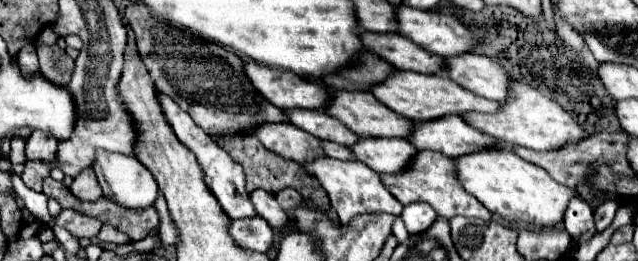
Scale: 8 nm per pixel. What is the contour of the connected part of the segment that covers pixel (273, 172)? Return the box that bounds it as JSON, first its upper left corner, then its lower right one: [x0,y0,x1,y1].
[213,133,307,193]

